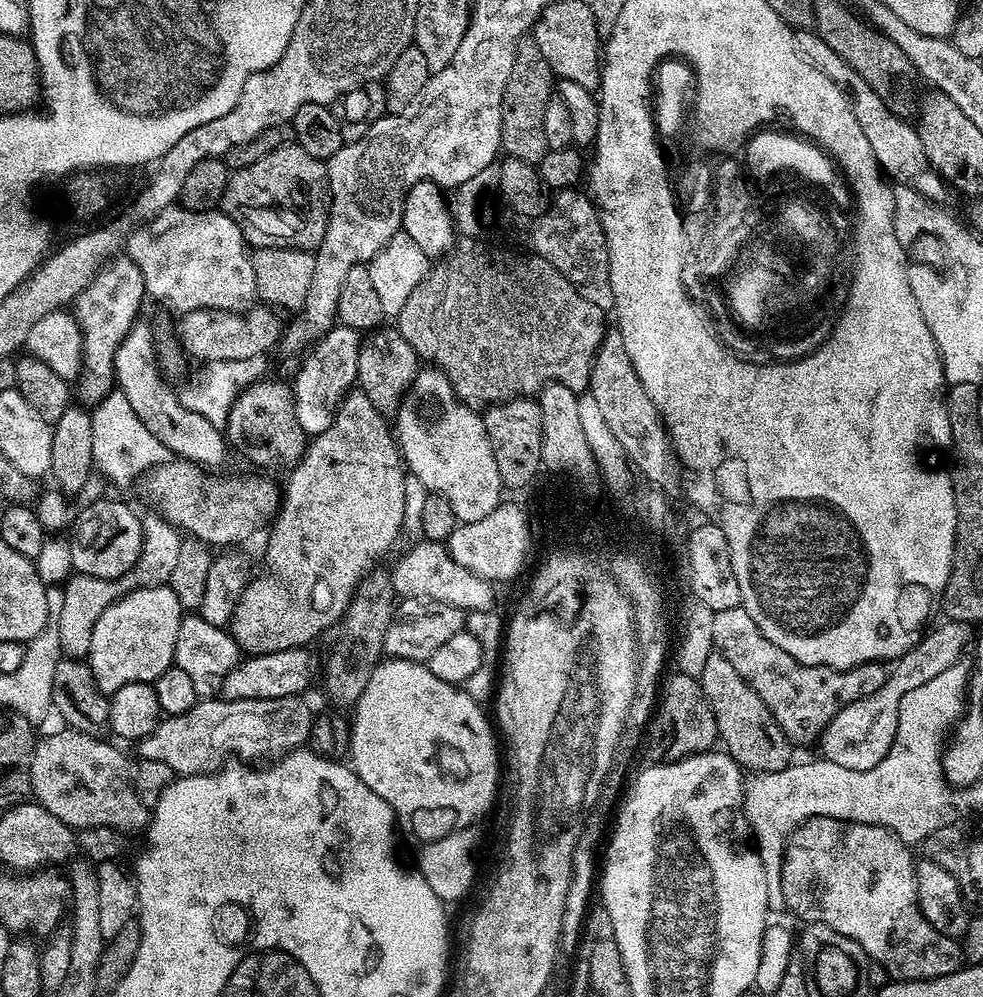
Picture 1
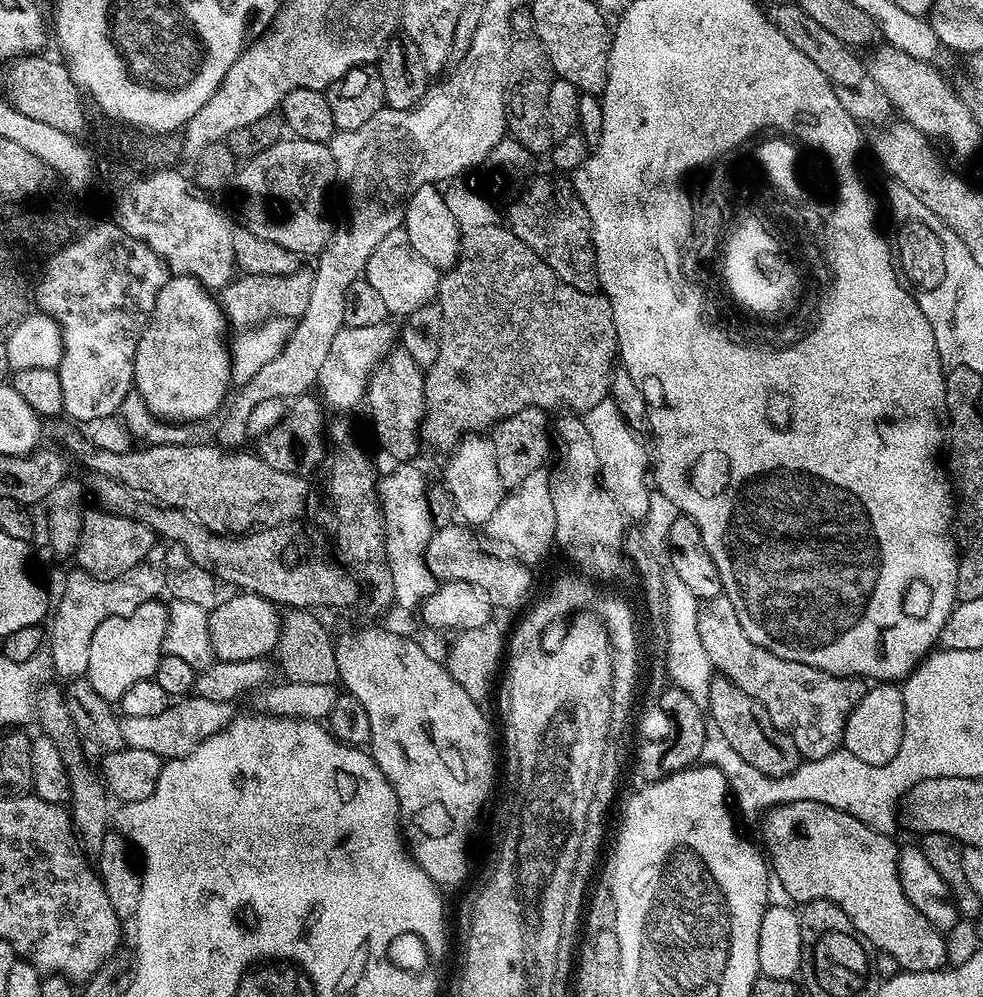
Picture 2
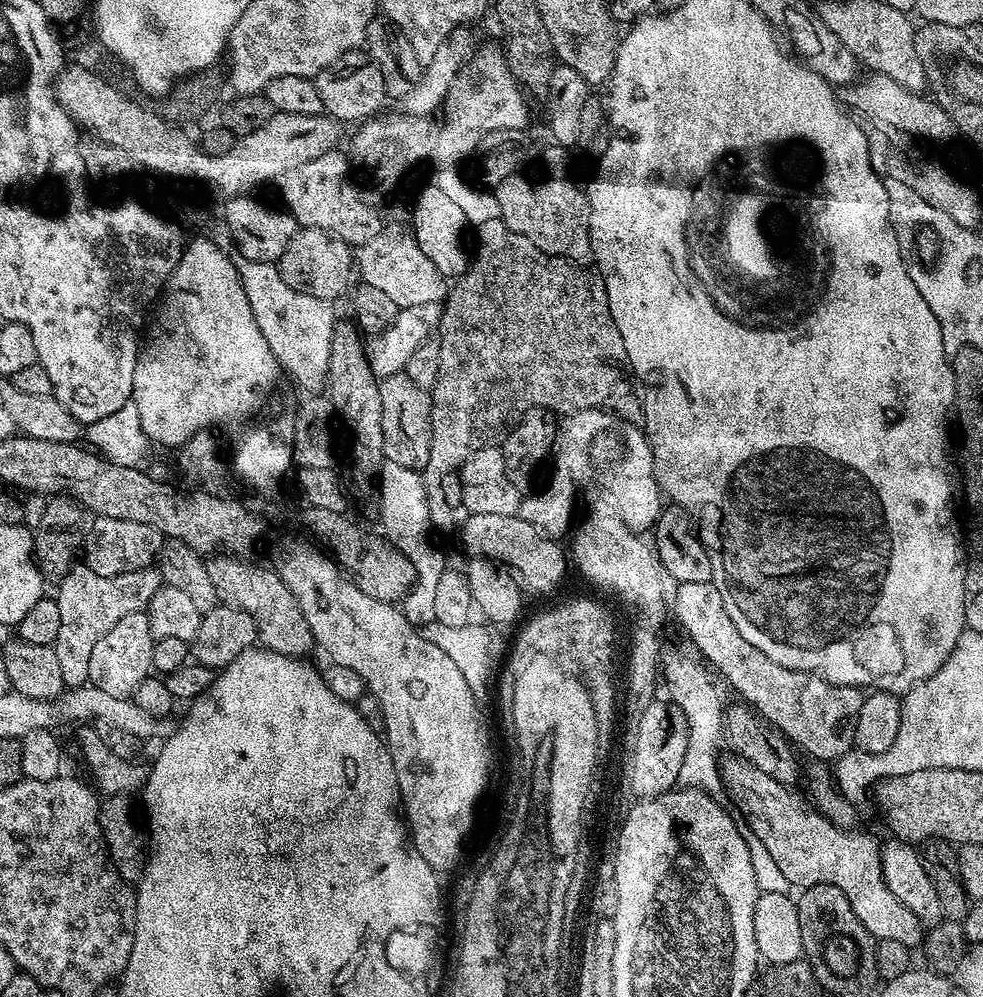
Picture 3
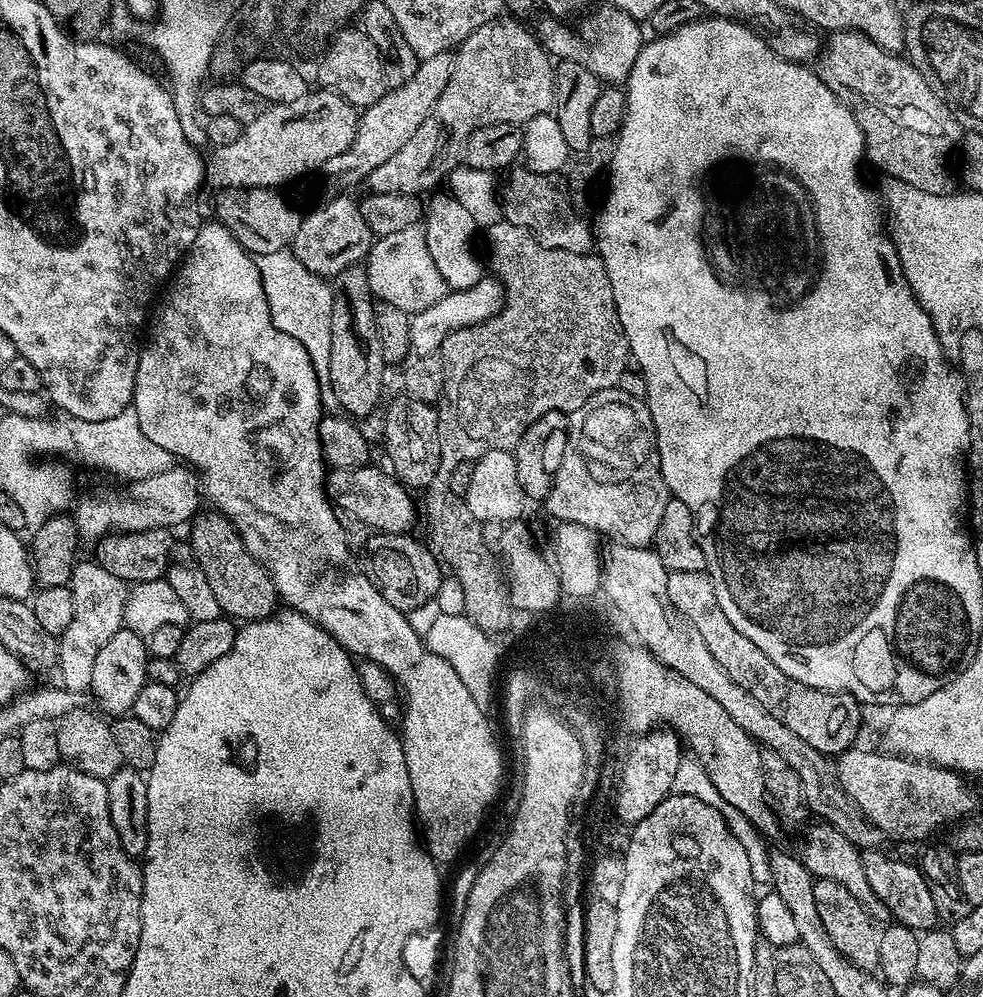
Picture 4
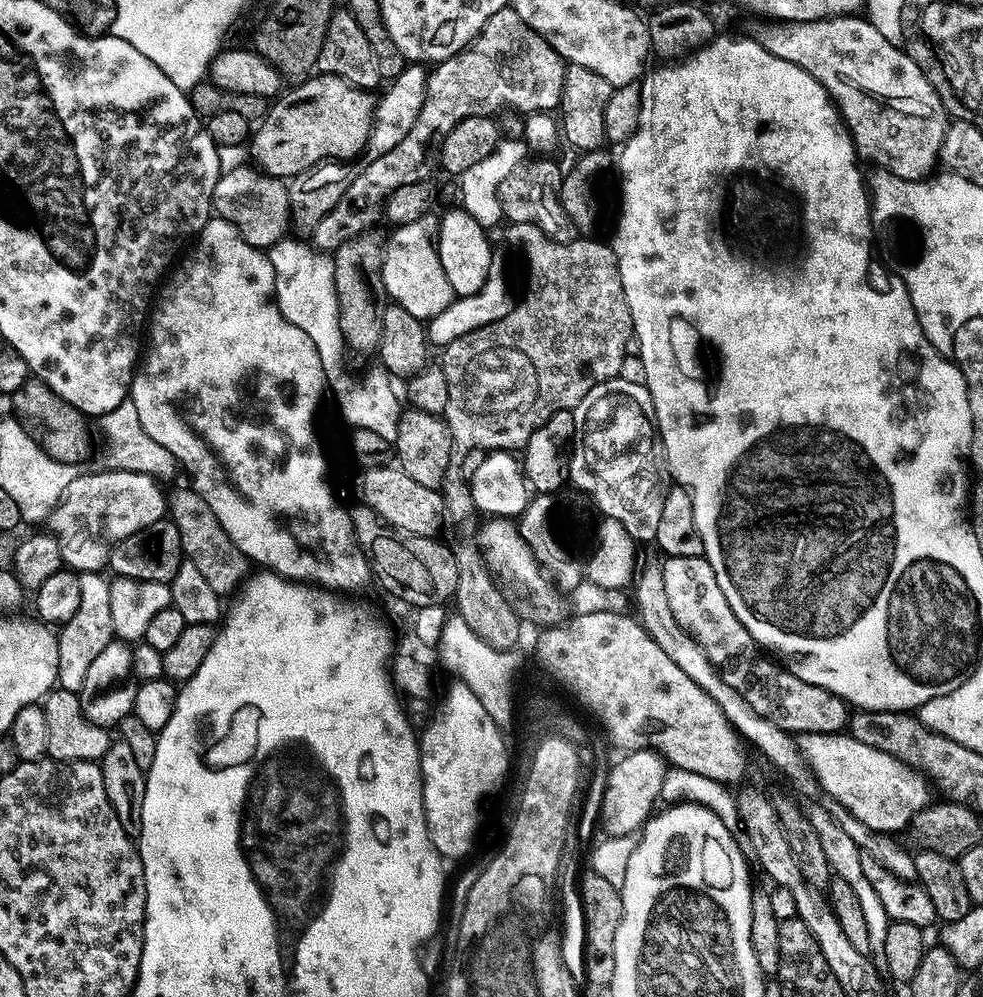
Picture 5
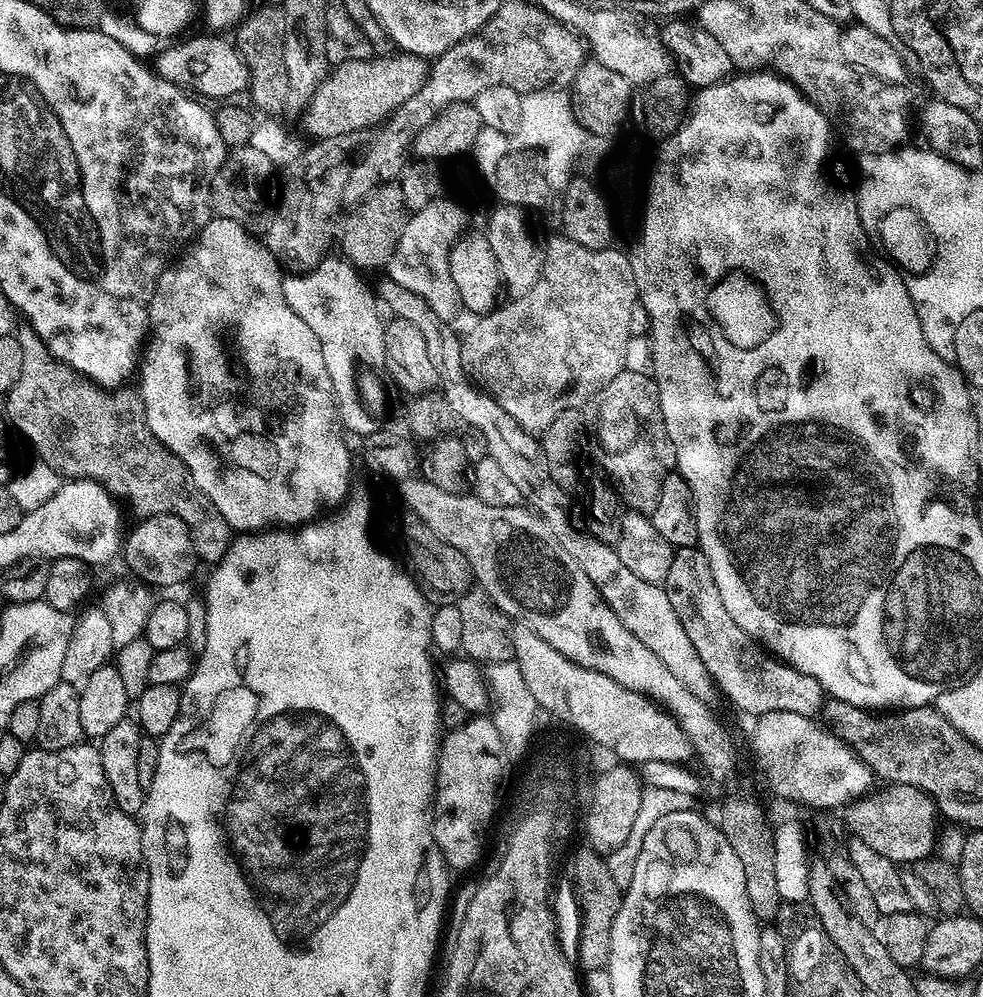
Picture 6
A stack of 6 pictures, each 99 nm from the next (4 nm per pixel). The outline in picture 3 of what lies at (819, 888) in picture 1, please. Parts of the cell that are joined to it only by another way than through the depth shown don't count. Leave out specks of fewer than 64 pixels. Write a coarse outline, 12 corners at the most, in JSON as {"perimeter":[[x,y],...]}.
{"perimeter":[[749,760],[726,792],[792,886],[838,886],[877,941],[925,929],[890,894],[881,845]]}

